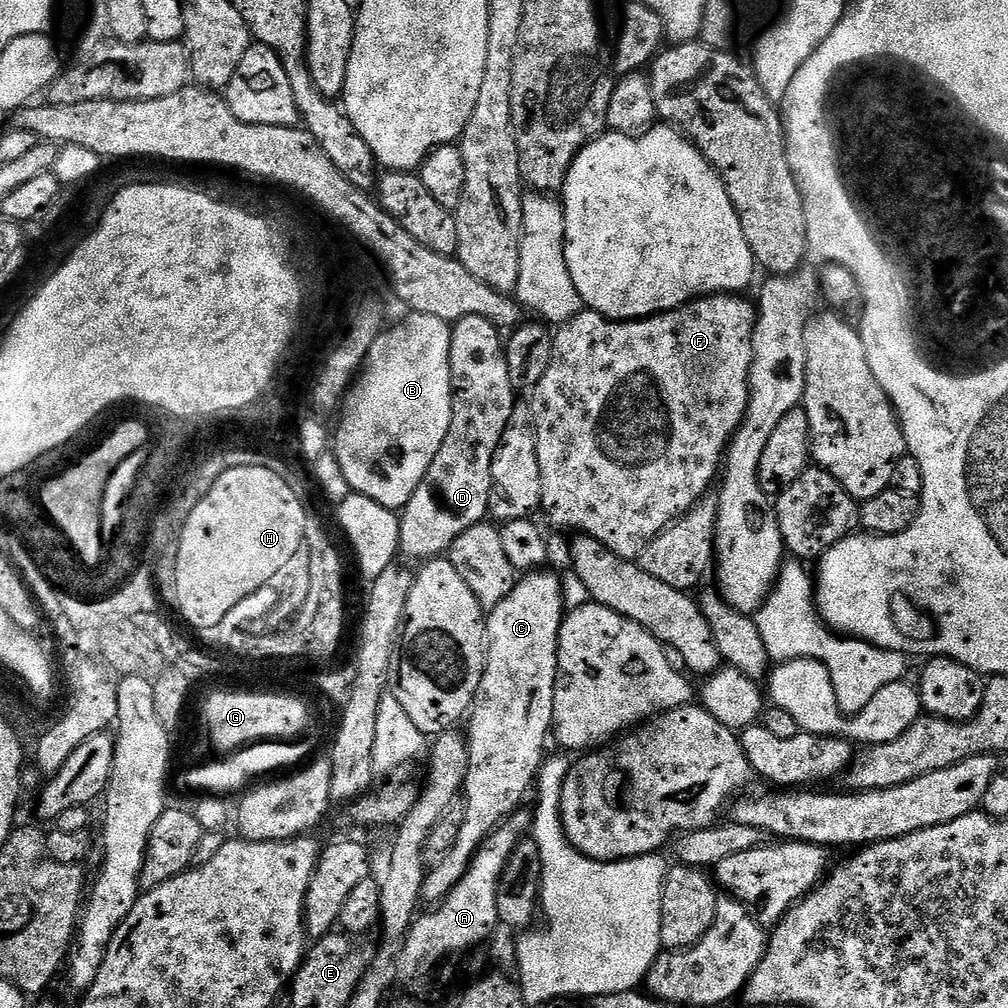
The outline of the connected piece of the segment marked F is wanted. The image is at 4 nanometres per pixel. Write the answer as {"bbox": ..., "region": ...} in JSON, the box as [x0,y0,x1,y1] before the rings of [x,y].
{"bbox":[531,294,756,561],"region":[[[740,294],[702,296],[675,308],[672,312],[658,312],[642,320],[613,322],[597,312],[581,310],[555,329],[552,338],[552,357],[542,382],[531,389],[531,431],[536,438],[536,457],[540,471],[540,508],[556,528],[569,528],[569,533],[594,538],[623,560],[635,561],[646,546],[663,528],[679,520],[699,500],[705,499],[708,487],[717,479],[732,437],[744,421],[748,409],[748,371],[752,365],[752,327],[756,324],[756,309]]]}

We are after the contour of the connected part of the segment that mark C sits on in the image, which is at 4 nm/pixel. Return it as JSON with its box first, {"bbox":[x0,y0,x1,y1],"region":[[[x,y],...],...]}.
{"bbox":[422,570,566,902],"region":[[[533,570],[527,574],[521,575],[517,579],[515,586],[510,590],[510,594],[506,598],[502,598],[502,602],[498,602],[496,608],[491,609],[486,616],[486,655],[484,658],[484,673],[480,679],[480,685],[476,691],[475,698],[472,699],[472,707],[470,715],[467,717],[468,732],[466,731],[466,739],[468,742],[468,773],[464,779],[464,787],[462,789],[462,811],[464,813],[464,821],[462,822],[462,830],[458,830],[458,842],[454,842],[454,846],[448,852],[448,855],[442,859],[435,861],[431,865],[430,871],[425,875],[424,885],[422,886],[422,897],[425,901],[433,900],[439,902],[445,900],[450,894],[450,890],[454,890],[454,886],[458,886],[458,882],[466,874],[468,863],[472,860],[473,854],[482,846],[482,842],[492,831],[503,824],[513,812],[521,807],[520,804],[524,800],[524,795],[528,792],[528,787],[537,783],[540,775],[540,765],[546,759],[546,751],[544,752],[544,743],[550,740],[552,731],[552,714],[554,712],[554,690],[556,689],[556,670],[558,668],[558,638],[560,637],[560,624],[566,615],[566,607],[564,608],[564,592],[560,589],[560,580],[554,573],[549,570]]]}

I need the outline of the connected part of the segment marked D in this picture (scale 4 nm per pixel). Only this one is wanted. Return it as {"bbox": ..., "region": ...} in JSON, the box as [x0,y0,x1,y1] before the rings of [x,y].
{"bbox":[399,316,514,562],"region":[[[477,316],[457,320],[451,329],[450,426],[438,454],[434,454],[434,462],[430,462],[430,470],[426,470],[426,478],[422,478],[418,490],[414,490],[410,502],[399,513],[400,552],[419,562],[443,557],[458,534],[488,516],[490,466],[512,414],[514,393],[506,370],[501,333],[489,320]]]}

